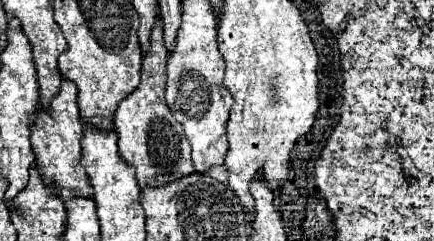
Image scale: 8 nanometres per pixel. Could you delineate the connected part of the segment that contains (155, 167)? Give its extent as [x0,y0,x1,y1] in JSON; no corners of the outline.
[113,17,195,187]

